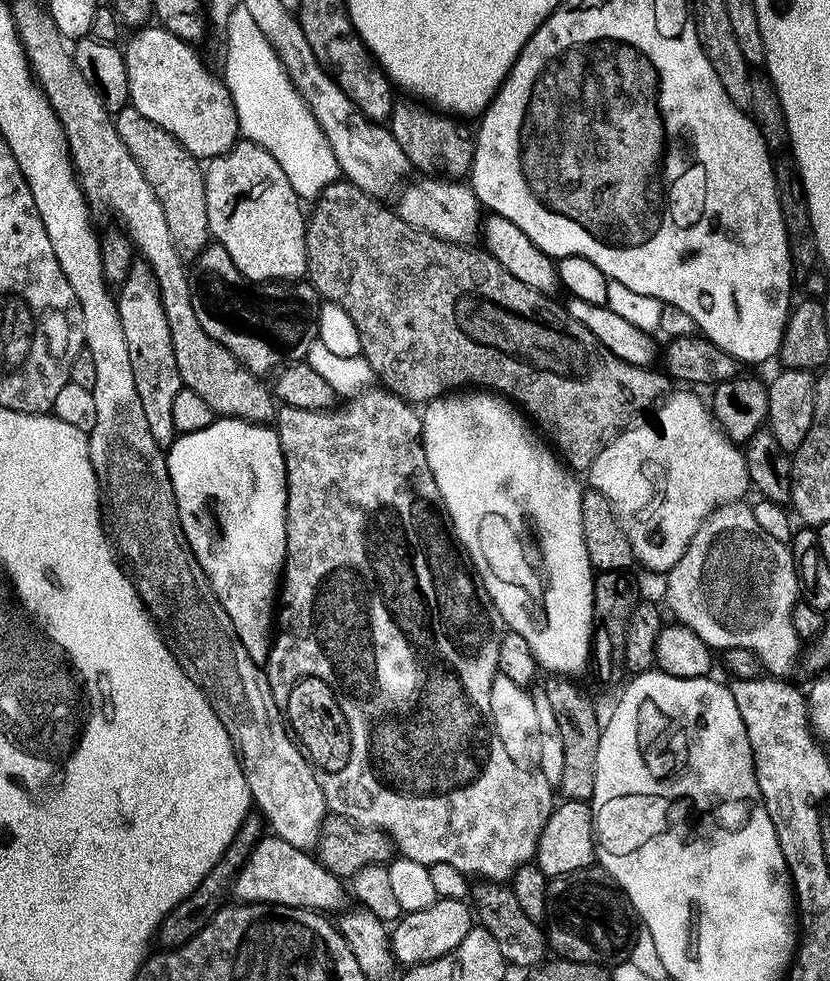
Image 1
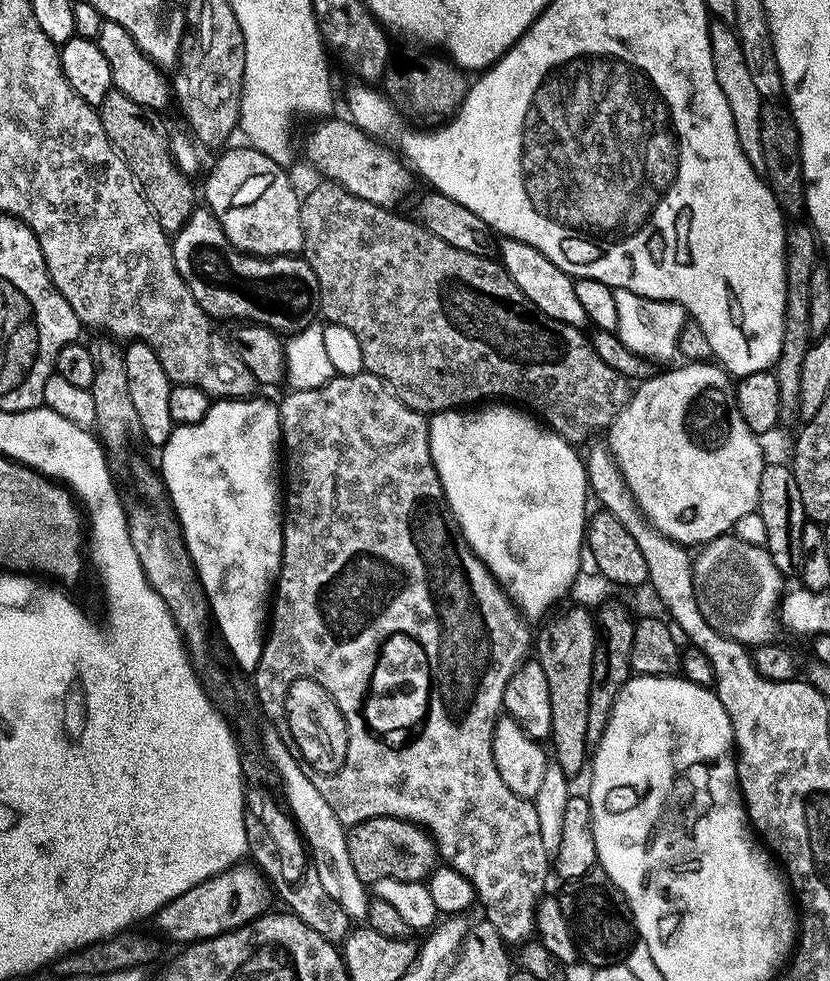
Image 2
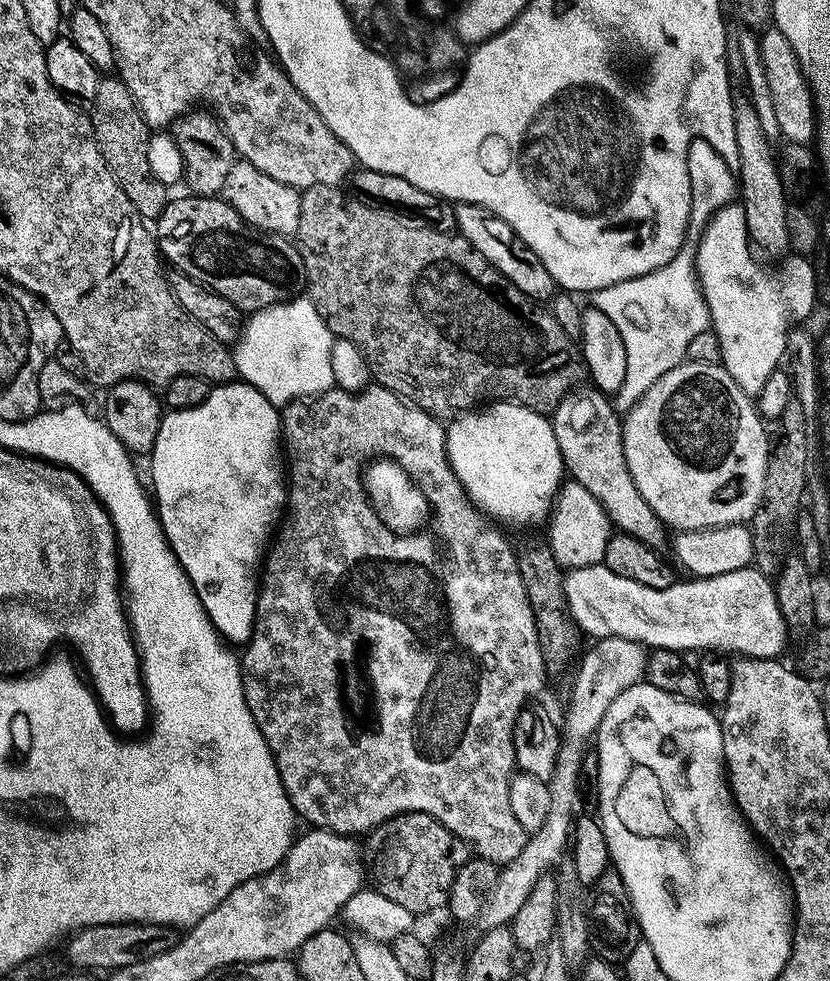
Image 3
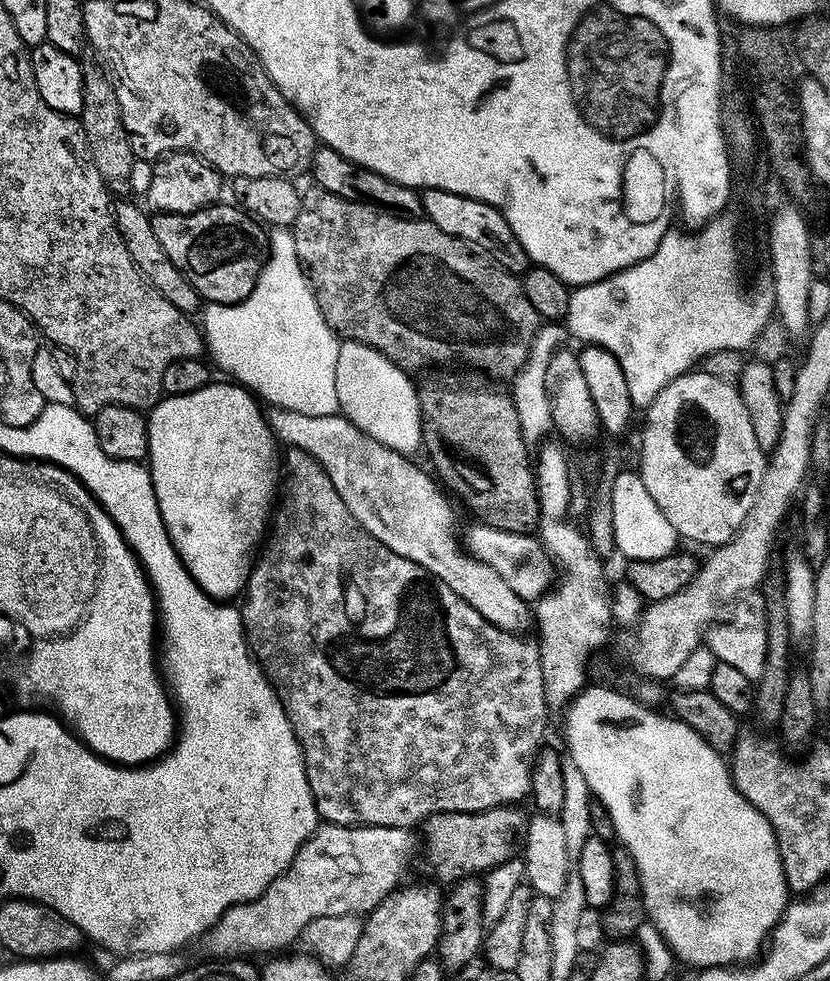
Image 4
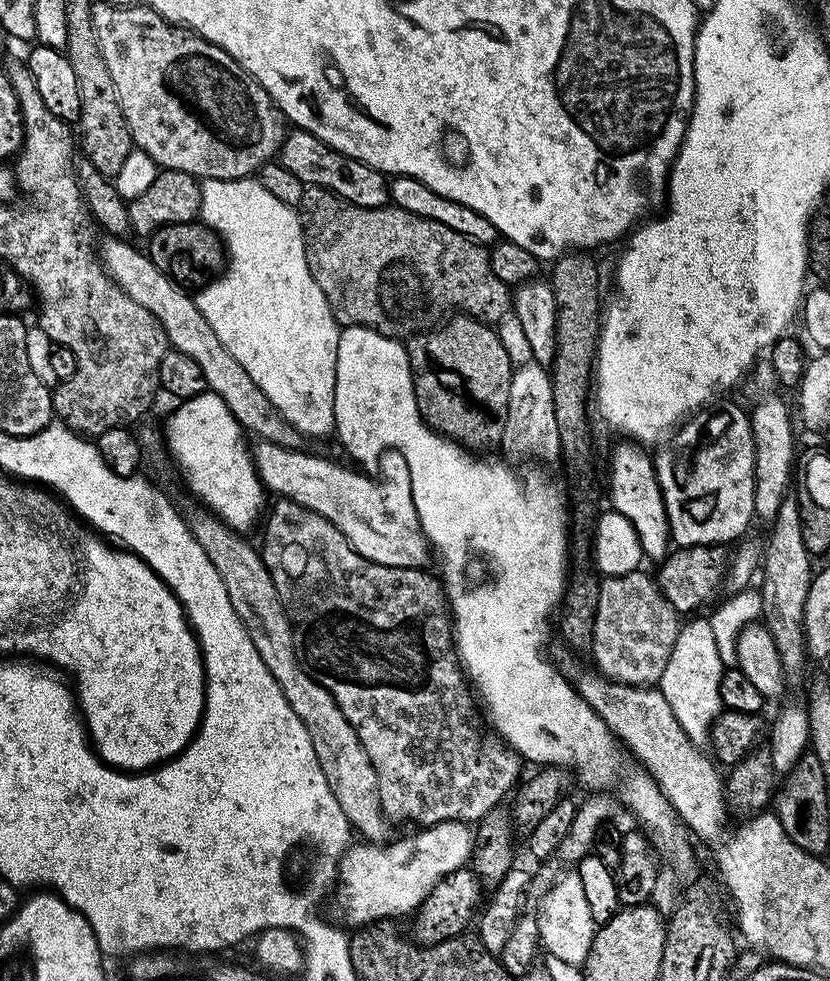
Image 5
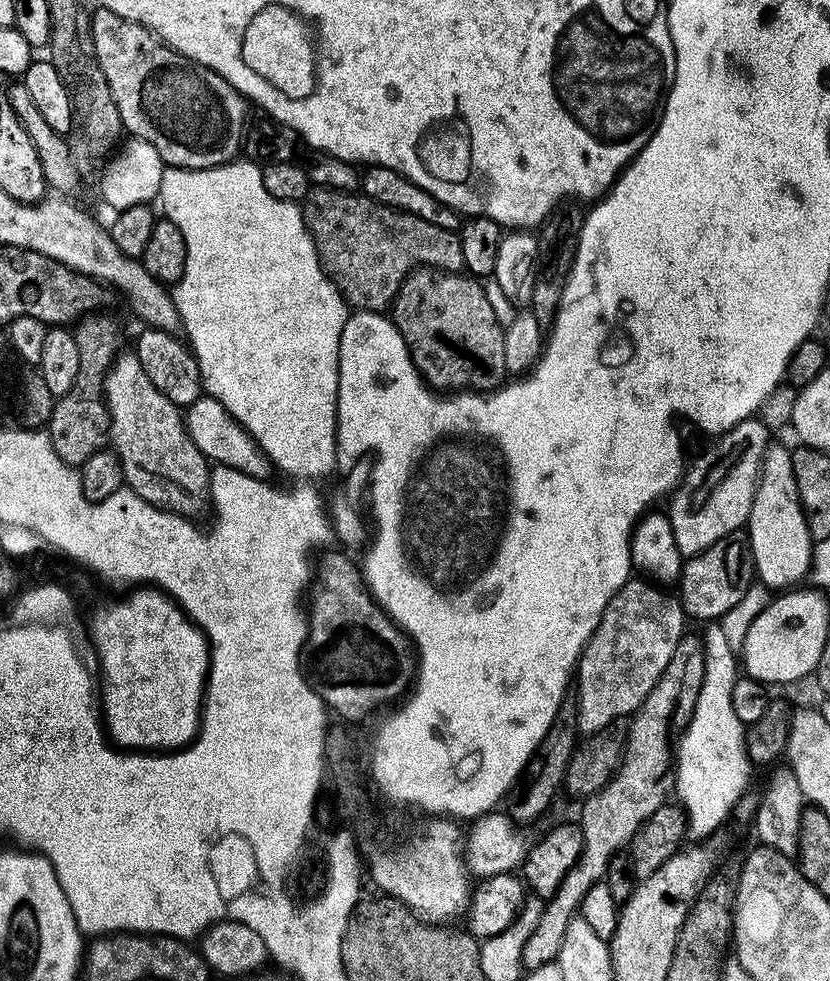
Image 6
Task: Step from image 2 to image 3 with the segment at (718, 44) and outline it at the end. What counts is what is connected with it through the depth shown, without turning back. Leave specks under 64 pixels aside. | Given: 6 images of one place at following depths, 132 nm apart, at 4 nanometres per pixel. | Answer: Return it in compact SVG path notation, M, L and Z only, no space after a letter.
M748 102L733 109L735 114L735 146L738 148L738 196L744 206L748 235L755 251L764 256L783 257L789 251L786 218L790 201L780 181L778 162L772 158L771 143L765 138L758 114Z

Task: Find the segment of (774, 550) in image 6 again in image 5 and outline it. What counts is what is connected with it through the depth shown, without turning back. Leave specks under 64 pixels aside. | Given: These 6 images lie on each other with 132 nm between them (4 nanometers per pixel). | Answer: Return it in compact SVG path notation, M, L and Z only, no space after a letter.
M773 394L760 401L751 409L752 437L754 438L754 506L756 516L772 522L778 514L785 496L789 495L788 483L792 480L792 462L796 458L796 434L788 425L788 408Z

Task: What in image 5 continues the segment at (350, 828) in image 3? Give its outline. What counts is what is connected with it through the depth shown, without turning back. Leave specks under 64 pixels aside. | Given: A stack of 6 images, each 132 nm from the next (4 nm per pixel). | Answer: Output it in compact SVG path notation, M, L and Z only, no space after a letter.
M280 498L275 502L277 504L273 506L272 513L270 513L271 508L267 513L267 516L269 515L268 525L264 528L264 548L262 547L264 564L278 590L278 598L282 598L282 606L288 611L288 616L292 620L292 633L296 643L296 652L300 655L300 663L312 673L313 678L319 684L326 686L326 690L330 690L330 694L338 702L342 714L346 714L350 726L354 726L354 730L374 766L376 791L380 797L380 811L392 822L396 822L396 819L413 820L416 826L427 826L444 823L447 820L478 822L491 808L501 807L503 800L500 799L508 791L509 795L521 779L520 764L522 765L522 760L517 753L501 743L499 739L492 738L489 744L480 744L479 738L476 737L476 728L472 725L474 696L456 655L452 618L441 581L435 575L432 577L430 573L423 572L423 567L420 566L391 568L382 564L372 564L371 561L354 551L348 545L348 539L322 514L301 504L296 504L293 500Z

